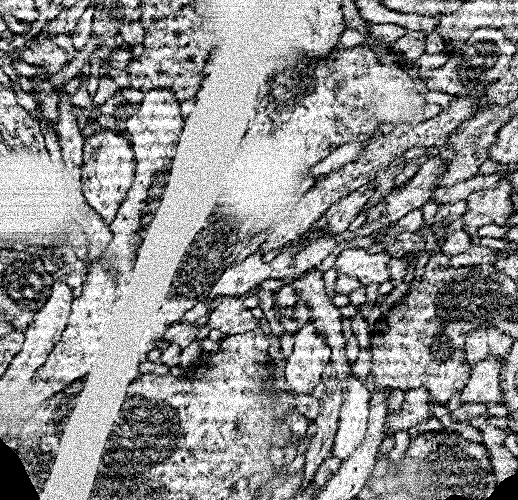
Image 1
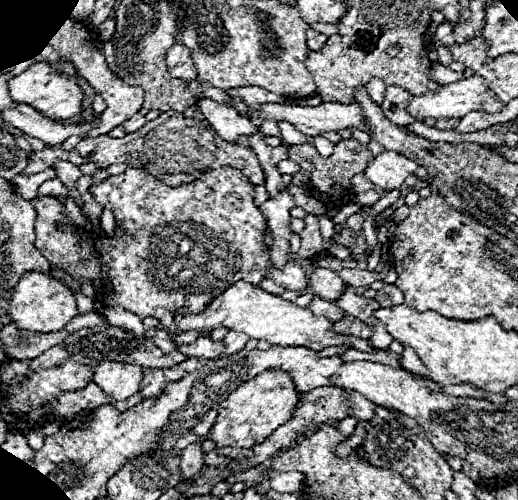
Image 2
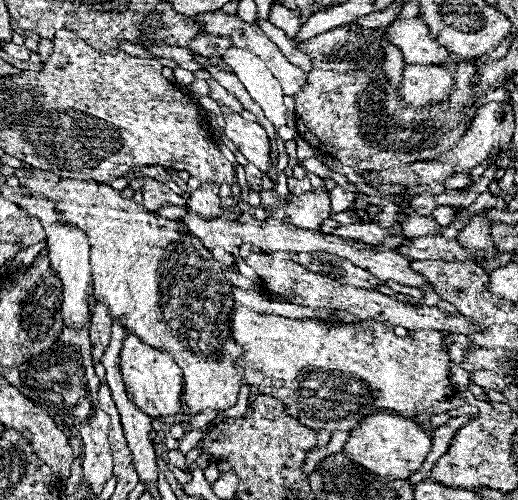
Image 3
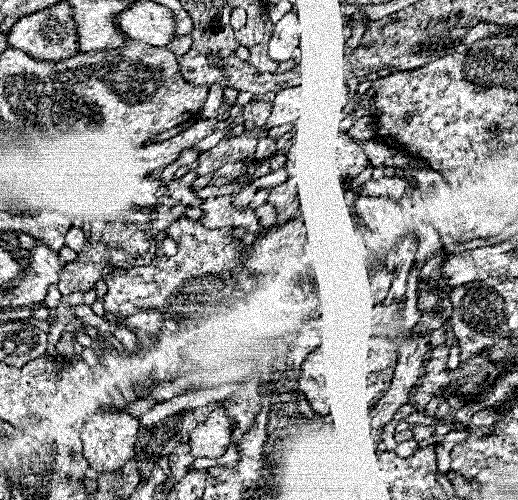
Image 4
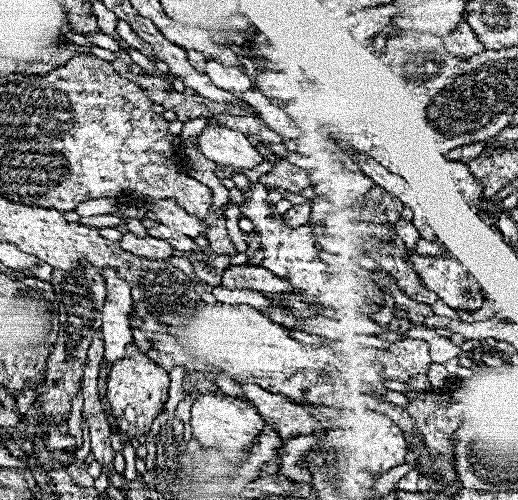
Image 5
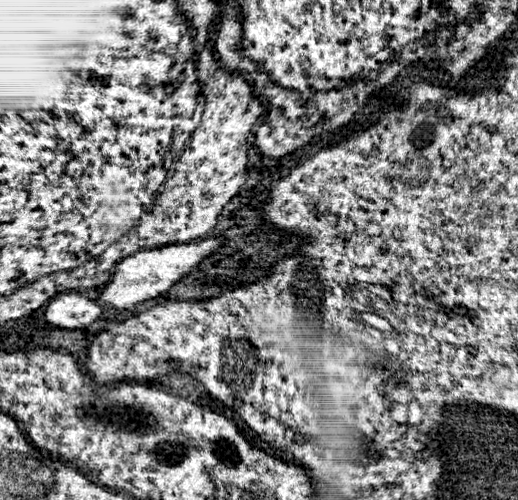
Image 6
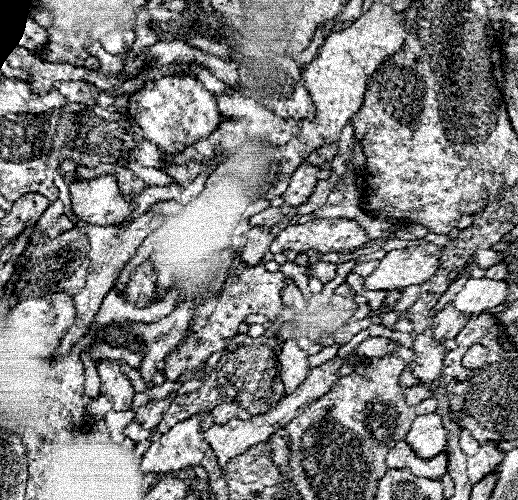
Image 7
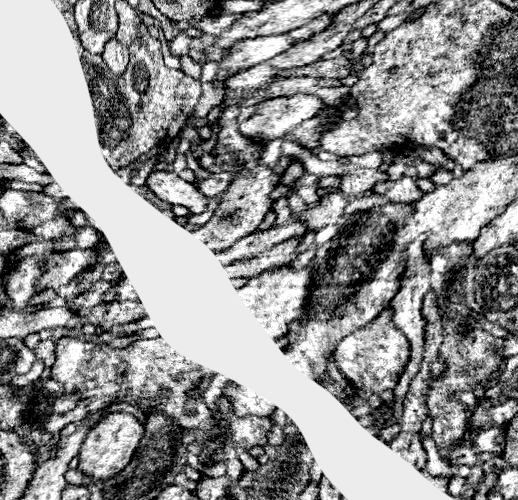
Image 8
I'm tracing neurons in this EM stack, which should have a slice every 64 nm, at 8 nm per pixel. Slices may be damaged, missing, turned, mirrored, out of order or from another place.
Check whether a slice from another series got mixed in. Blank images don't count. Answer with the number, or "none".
6

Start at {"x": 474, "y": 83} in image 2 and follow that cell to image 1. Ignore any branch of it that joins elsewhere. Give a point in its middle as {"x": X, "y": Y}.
{"x": 349, "y": 435}

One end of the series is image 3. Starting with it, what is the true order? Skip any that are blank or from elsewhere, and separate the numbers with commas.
3, 1, 8, 5, 7, 4, 2

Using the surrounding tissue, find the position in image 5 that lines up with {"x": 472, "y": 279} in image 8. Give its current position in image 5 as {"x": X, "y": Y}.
{"x": 62, "y": 313}

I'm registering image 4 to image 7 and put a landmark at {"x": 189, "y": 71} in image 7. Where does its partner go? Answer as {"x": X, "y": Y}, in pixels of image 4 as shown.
{"x": 399, "y": 371}

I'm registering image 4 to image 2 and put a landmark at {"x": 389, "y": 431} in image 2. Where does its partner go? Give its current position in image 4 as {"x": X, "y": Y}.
{"x": 476, "y": 305}

